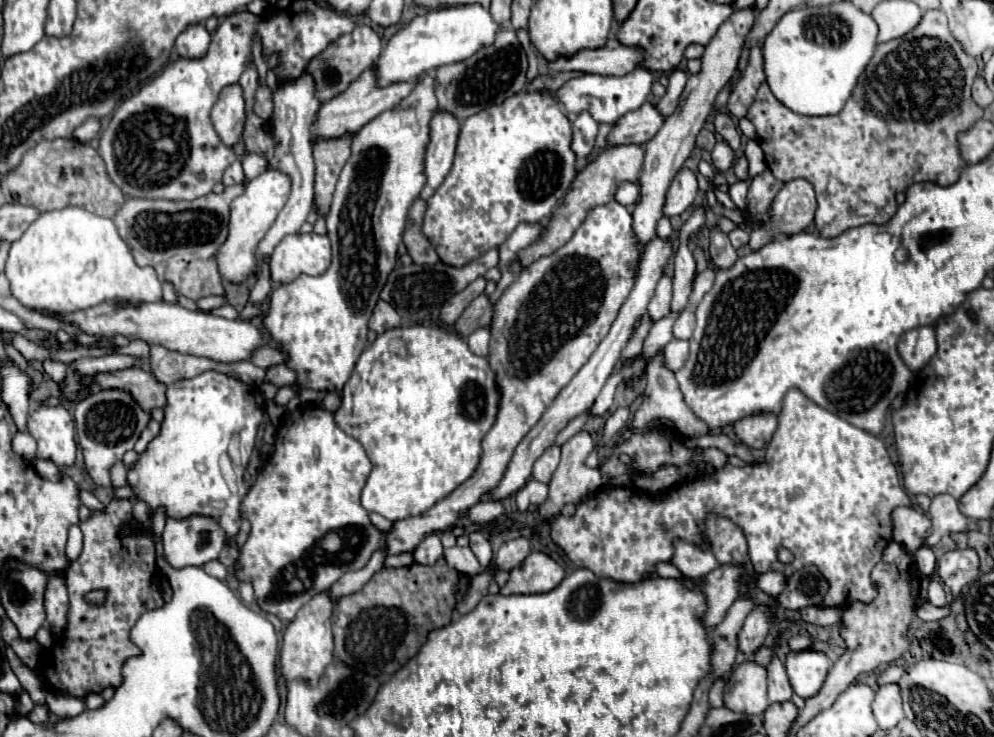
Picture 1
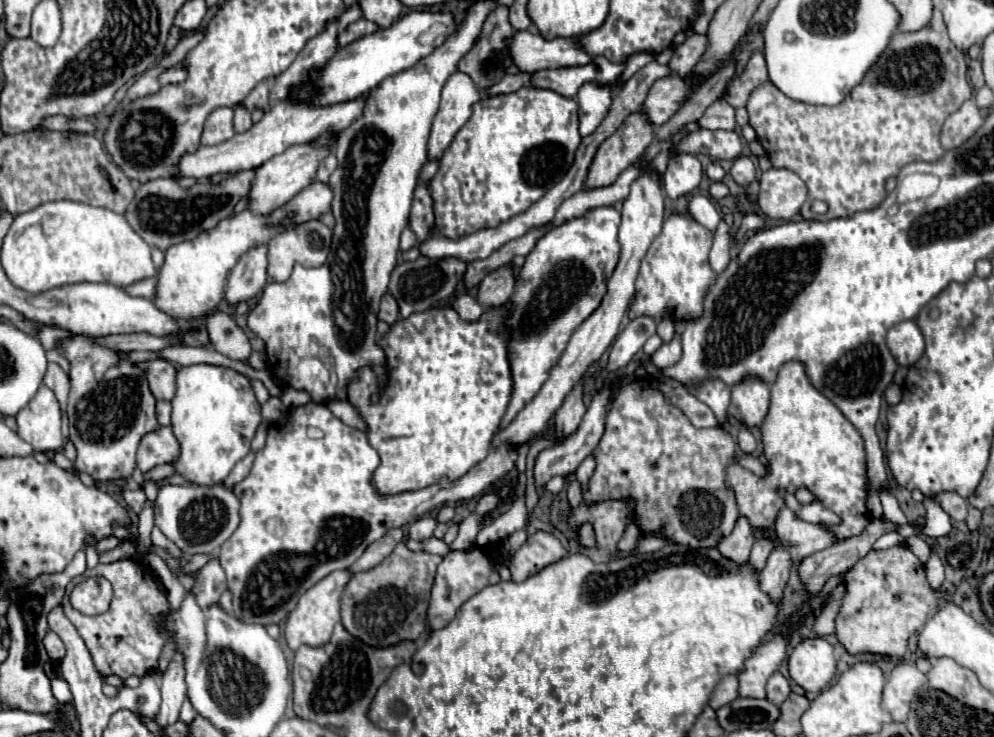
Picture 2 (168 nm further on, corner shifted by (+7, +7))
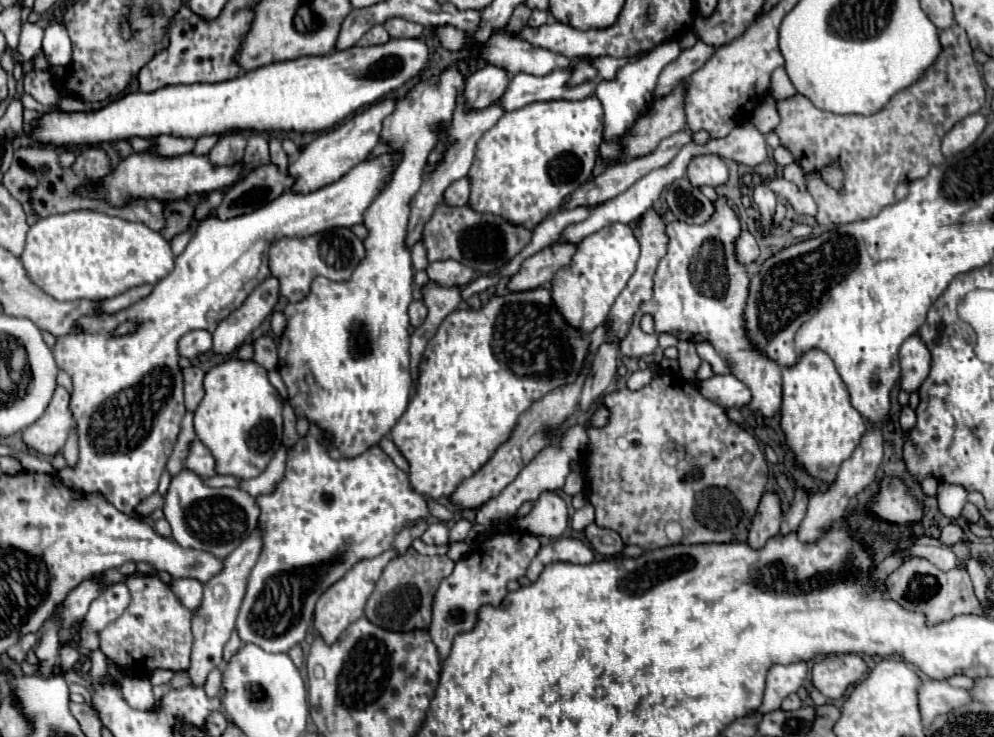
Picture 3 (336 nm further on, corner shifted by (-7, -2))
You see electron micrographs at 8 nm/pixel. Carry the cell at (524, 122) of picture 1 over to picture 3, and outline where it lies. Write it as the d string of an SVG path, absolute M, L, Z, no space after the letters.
M596 96L584 100L550 100L532 102L514 112L506 112L494 128L490 128L478 142L474 164L470 168L472 194L470 206L476 212L500 214L512 224L522 224L526 228L538 226L548 214L558 210L562 200L582 186L590 176L598 158L602 134L602 104Z

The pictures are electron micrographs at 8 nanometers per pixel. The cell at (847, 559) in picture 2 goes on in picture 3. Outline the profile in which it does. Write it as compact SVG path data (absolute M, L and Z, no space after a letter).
M948 524L942 528L942 534L940 534L942 544L950 546L950 544L956 544L962 540L966 540L966 530L960 524Z

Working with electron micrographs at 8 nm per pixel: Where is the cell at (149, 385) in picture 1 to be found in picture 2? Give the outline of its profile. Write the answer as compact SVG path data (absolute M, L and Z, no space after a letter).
M154 359L154 361L136 363L136 367L144 369L148 373L148 383L150 383L152 395L156 399L170 401L174 397L174 391L176 391L174 375L176 375L176 369L174 369L172 363L168 363L164 359Z

